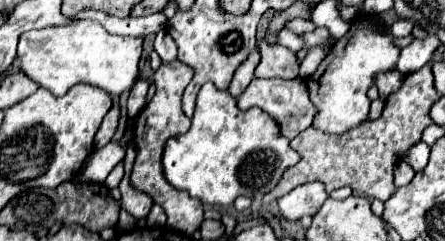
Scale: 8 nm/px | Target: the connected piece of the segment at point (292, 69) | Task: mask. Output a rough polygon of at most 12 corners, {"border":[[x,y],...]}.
{"border":[[256,42],[256,78],[298,78],[292,50]]}

